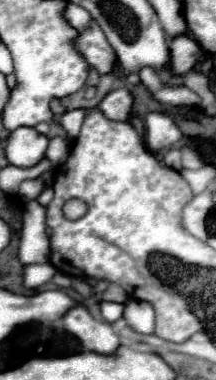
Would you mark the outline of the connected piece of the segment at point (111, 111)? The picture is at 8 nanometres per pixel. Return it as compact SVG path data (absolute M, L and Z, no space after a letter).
M119 87L107 93L107 97L99 103L99 109L105 113L107 119L127 121L131 115L131 105L133 105L131 91L127 87Z

